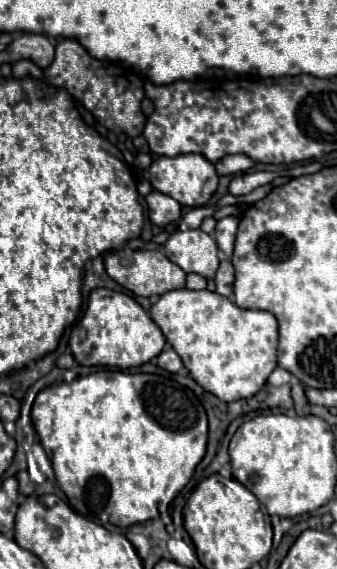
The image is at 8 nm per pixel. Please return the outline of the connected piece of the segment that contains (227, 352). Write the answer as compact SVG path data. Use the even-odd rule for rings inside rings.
M171 290L151 306L151 318L183 360L191 378L225 402L255 396L277 368L277 320L265 310L245 310L209 290Z

